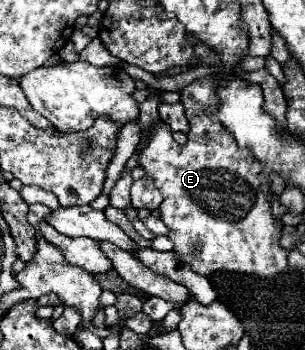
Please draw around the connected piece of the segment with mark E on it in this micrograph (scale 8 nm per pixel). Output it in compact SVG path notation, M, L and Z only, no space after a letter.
M196 79L192 81L190 85L186 85L182 89L182 105L186 109L186 117L190 121L190 131L188 131L188 141L186 145L178 145L174 139L172 139L172 131L166 123L150 123L150 99L146 99L144 103L140 103L140 117L138 117L138 125L142 127L142 135L148 135L148 145L138 153L138 165L144 169L146 177L154 179L154 185L156 189L162 193L164 201L160 205L160 219L166 223L166 227L170 229L168 233L168 239L174 243L174 253L178 255L180 263L190 267L192 271L196 271L198 275L212 275L216 271L230 271L230 273L248 273L248 275L256 275L256 277L266 277L266 279L272 279L276 275L282 275L286 269L288 269L288 251L280 247L280 215L286 211L276 197L270 197L270 179L264 179L264 173L260 171L260 163L256 163L256 159L252 159L252 155L248 155L248 151L244 149L238 149L238 145L234 143L232 135L228 135L228 131L212 121L206 113L206 107L216 107L216 93L212 91L212 83L208 83L208 79Z

